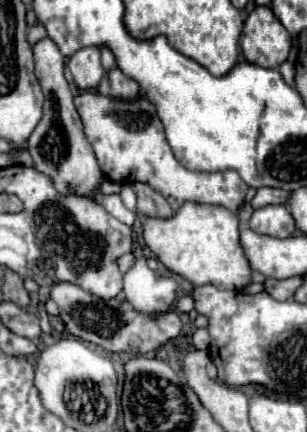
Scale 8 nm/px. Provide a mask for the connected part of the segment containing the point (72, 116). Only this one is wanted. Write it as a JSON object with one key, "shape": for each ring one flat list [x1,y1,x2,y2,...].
{"shape":[[48,36,34,44,34,62,36,62,36,78,44,92,44,106,42,106,42,118,36,126,36,130,28,138,28,152,34,160,34,170,48,176,54,184,54,188,60,194,76,194,84,198,98,198,96,192,100,184,104,182,104,174,98,168,94,150,90,142,86,140,82,120,74,108,74,96,68,88,68,82,64,78,64,58]]}

